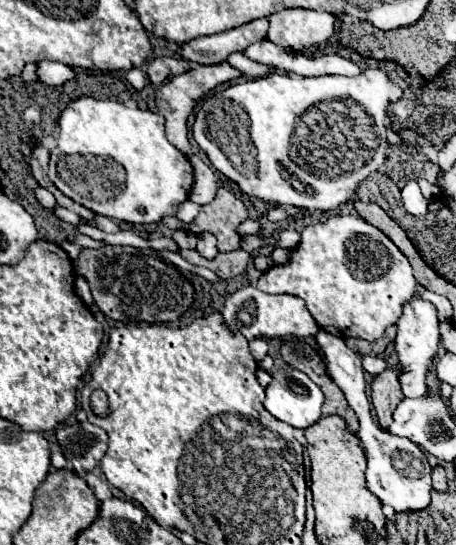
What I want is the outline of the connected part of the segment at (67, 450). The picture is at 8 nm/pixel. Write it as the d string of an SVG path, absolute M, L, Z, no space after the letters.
M90 422L60 426L56 430L56 440L78 476L94 470L108 448L106 432Z

